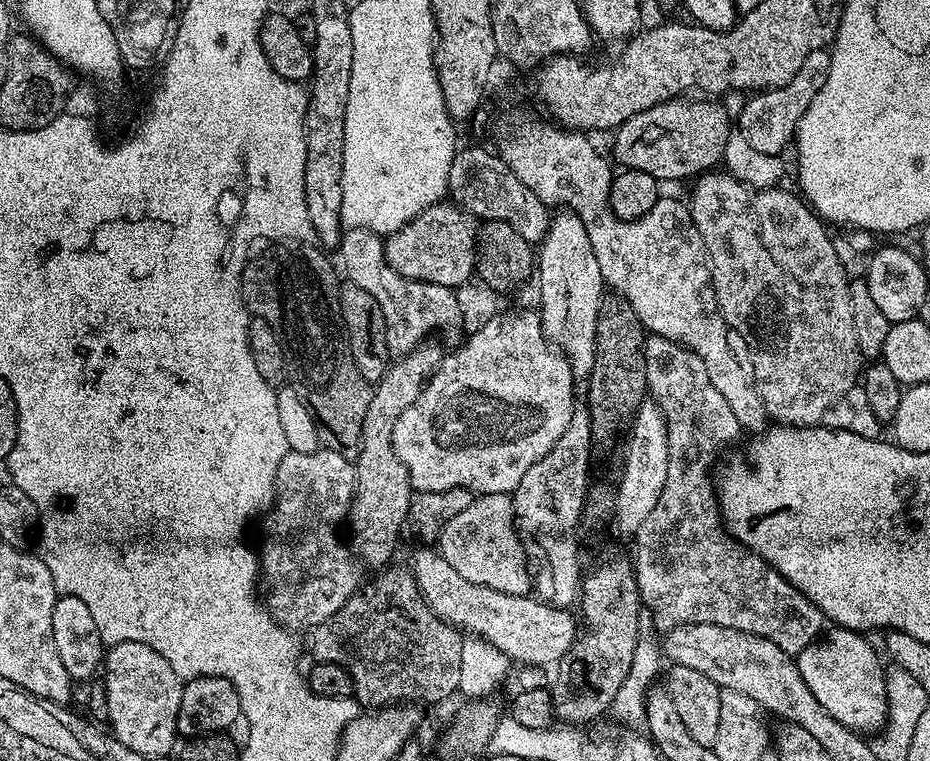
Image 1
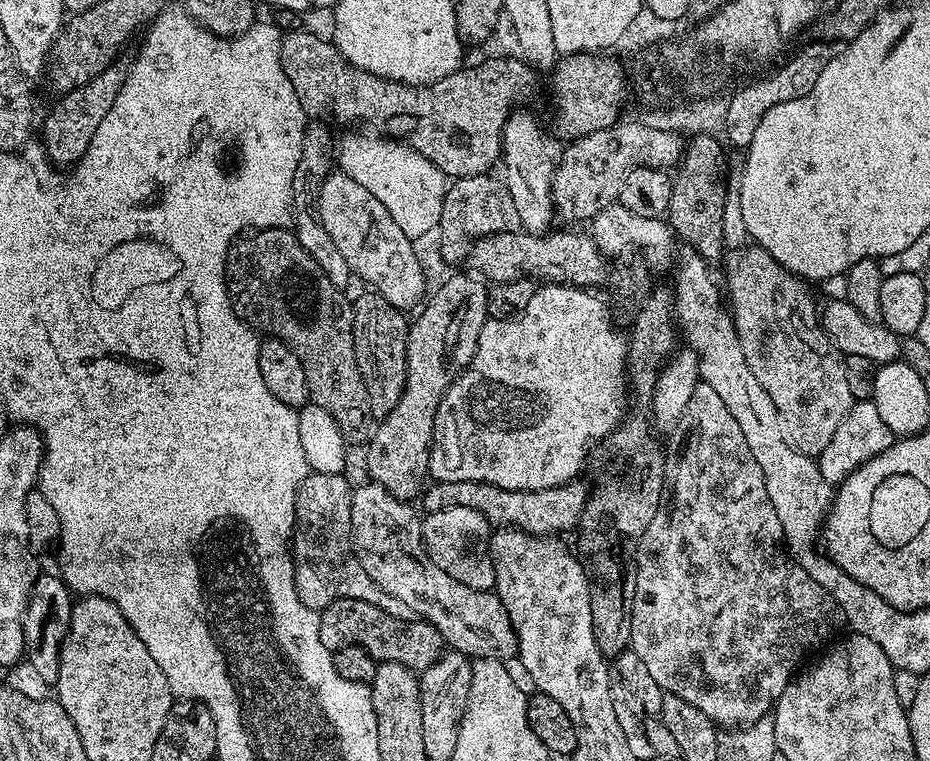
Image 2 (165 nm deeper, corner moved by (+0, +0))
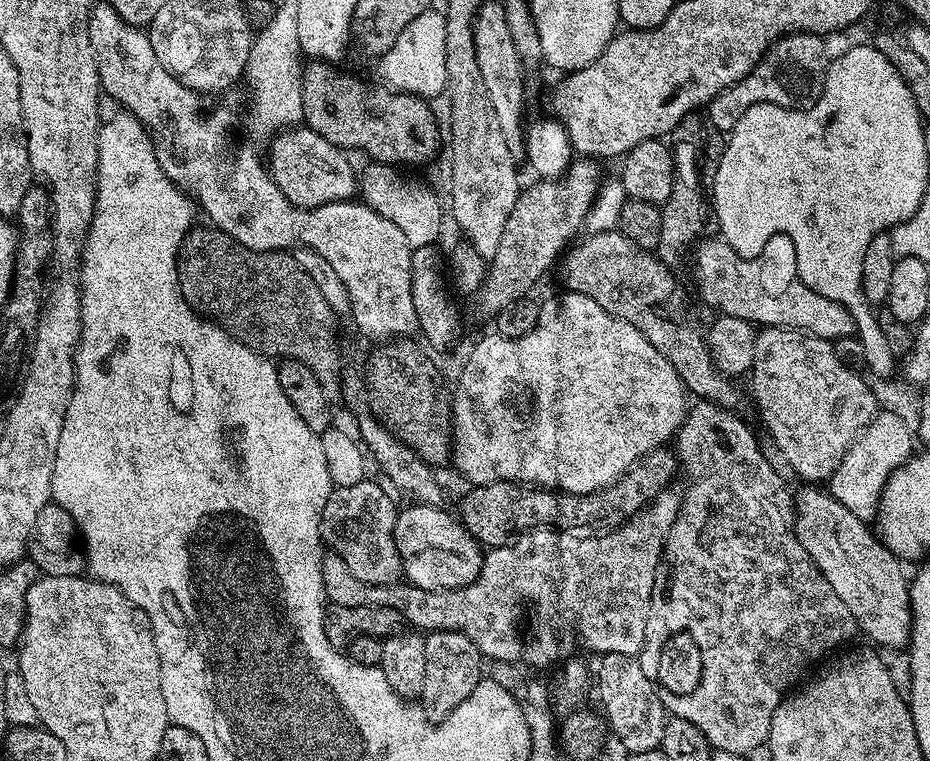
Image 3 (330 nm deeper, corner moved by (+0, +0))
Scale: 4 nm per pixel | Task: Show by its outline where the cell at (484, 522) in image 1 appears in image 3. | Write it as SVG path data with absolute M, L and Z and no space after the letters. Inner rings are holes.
M419 502L409 503L409 508L401 507L396 513L394 522L394 542L400 555L400 567L402 576L407 583L414 588L422 590L454 590L474 582L482 570L485 549L471 534L464 529L455 515L446 512L442 506L432 504L421 504Z

